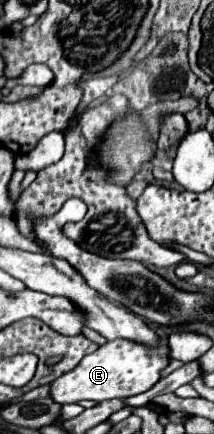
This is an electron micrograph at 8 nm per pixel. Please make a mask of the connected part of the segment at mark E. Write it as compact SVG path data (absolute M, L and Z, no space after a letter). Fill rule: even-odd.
M113 340L99 346L93 354L87 354L73 370L65 372L57 380L51 382L51 398L57 404L73 404L81 400L113 400L113 398L127 398L149 390L157 380L163 366L167 366L169 346L163 340L163 348L145 348L137 342L127 340Z

